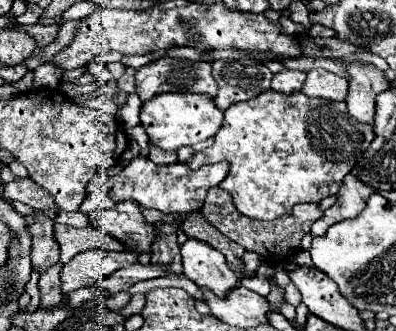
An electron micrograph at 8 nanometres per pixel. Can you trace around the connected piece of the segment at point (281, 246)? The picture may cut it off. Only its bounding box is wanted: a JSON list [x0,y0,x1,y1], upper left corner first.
[200,187,322,263]

